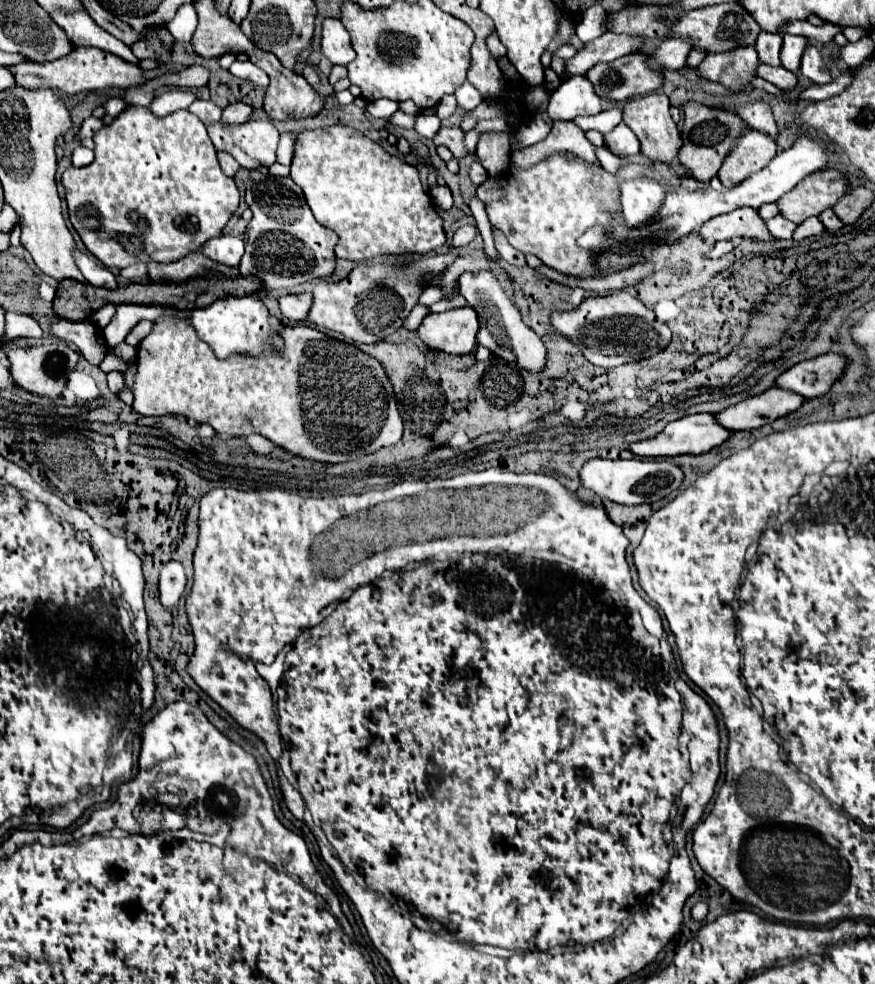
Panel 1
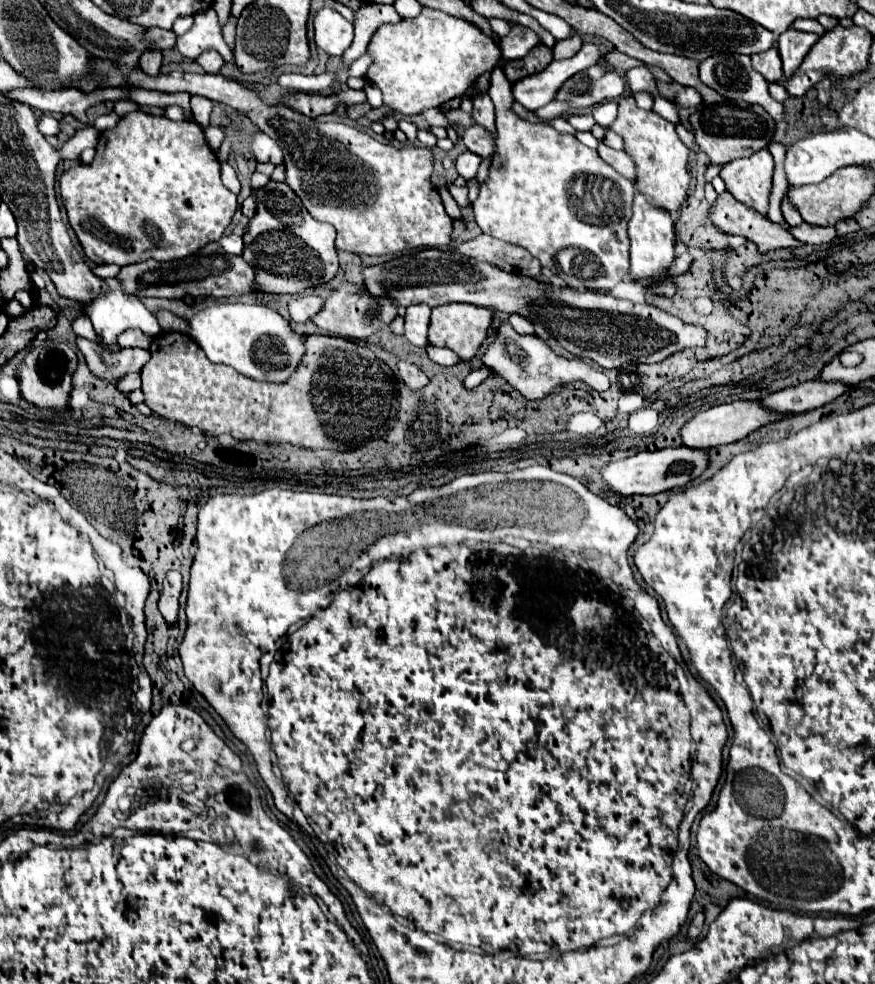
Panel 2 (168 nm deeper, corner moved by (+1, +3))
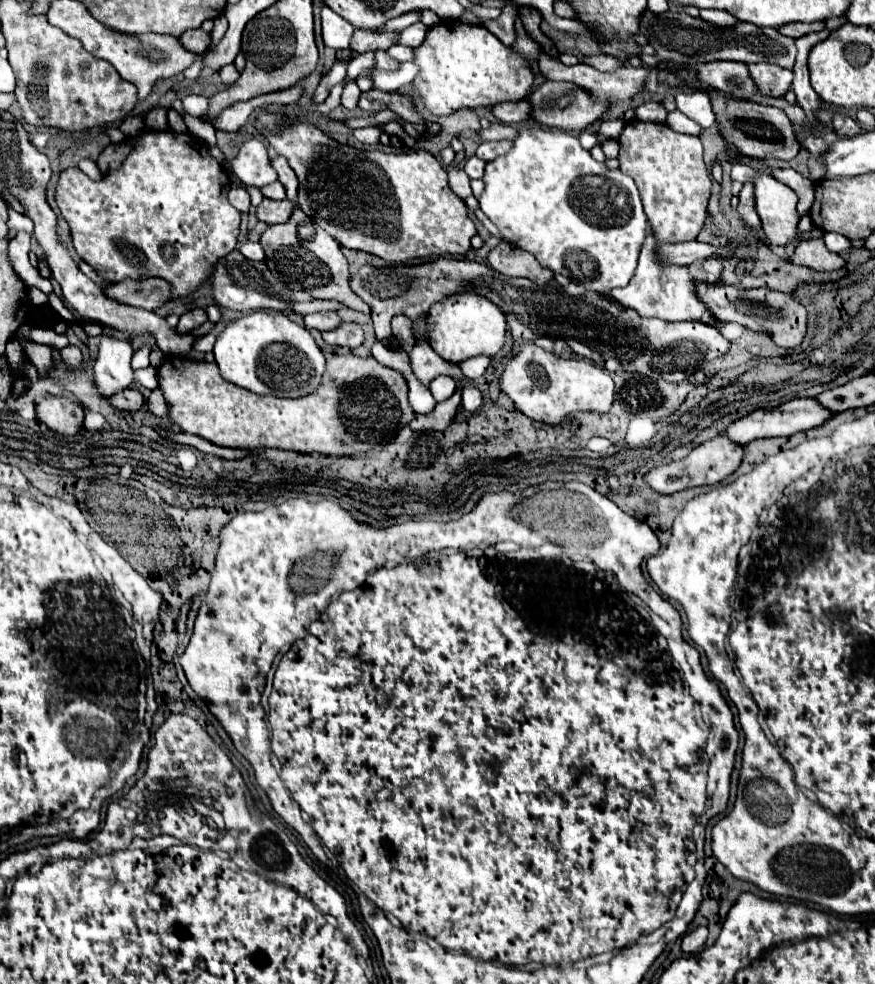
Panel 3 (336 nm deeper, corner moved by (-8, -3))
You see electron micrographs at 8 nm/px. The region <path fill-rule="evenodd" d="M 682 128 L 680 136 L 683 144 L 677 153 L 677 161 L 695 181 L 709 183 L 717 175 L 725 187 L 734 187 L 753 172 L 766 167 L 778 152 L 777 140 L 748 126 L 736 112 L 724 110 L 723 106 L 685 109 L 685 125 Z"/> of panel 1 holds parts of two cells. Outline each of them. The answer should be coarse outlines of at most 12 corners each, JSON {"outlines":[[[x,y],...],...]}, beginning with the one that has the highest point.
{"outlines":[[[720,107],[685,109],[677,161],[709,183],[748,124]],[[747,126],[724,157],[725,187],[760,171],[777,140]]]}

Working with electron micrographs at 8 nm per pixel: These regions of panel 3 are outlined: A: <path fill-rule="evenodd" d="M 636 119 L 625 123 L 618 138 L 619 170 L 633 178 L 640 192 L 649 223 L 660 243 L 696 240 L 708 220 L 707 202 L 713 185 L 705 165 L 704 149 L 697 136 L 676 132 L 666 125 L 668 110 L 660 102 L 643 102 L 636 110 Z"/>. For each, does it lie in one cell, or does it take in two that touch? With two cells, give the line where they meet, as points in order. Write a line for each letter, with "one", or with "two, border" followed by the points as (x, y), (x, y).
A: two, border (636, 119), (651, 121), (665, 123)

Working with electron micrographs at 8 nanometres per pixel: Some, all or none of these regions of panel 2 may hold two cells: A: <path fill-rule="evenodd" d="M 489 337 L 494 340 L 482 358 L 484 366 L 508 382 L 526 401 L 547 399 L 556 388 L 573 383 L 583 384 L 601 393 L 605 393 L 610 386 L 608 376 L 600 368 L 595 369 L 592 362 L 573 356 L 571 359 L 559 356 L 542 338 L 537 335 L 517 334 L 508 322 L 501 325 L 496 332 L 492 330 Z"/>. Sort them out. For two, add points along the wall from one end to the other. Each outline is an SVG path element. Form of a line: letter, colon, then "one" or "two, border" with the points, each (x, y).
A: one

